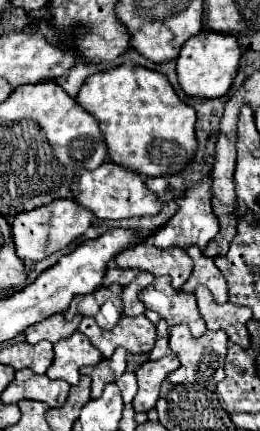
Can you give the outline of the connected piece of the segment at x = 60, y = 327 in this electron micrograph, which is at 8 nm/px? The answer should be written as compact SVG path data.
M53 315L41 323L35 323L31 325L29 329L25 329L25 335L27 335L27 341L29 343L39 343L43 339L51 341L51 343L57 343L59 339L65 339L69 337L81 323L83 317L75 317L73 321L65 321L63 315Z

